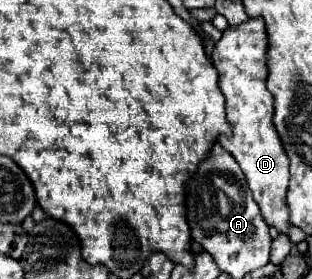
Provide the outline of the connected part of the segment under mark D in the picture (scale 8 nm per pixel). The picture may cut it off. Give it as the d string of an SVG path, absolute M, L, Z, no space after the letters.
M250 19L236 29L224 31L224 37L216 43L212 53L212 63L220 73L220 89L226 97L226 119L232 127L232 137L218 139L218 143L236 157L238 165L246 175L246 183L252 189L254 201L260 205L262 219L276 227L278 233L288 235L290 215L286 205L288 191L288 155L282 147L282 141L274 129L274 97L266 89L266 51L268 51L268 35L264 31L262 19Z

